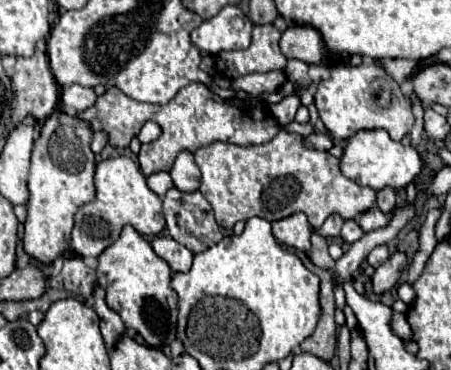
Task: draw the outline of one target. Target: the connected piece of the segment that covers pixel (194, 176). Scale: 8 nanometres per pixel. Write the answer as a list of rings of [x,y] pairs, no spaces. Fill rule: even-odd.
[[[181,151],[175,159],[175,165],[171,169],[171,179],[179,191],[197,191],[201,181],[201,171],[197,169],[193,155],[189,151]]]

